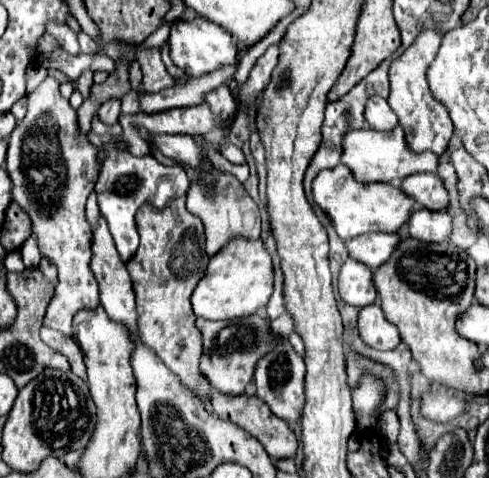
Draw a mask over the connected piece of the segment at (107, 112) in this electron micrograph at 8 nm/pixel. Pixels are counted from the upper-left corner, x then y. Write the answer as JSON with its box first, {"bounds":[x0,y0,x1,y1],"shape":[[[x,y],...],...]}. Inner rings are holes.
{"bounds":[100,100,120,124],"shape":[[[106,100],[100,106],[100,118],[106,124],[114,124],[118,122],[118,114],[120,114],[120,100]]]}

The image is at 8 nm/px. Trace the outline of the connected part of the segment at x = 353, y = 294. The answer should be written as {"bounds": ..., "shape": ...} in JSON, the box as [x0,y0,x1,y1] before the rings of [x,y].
{"bounds":[338,258,376,308],"shape":[[[348,258],[340,270],[338,292],[340,298],[350,306],[364,308],[368,304],[374,304],[376,292],[372,288],[372,272],[364,264]]]}

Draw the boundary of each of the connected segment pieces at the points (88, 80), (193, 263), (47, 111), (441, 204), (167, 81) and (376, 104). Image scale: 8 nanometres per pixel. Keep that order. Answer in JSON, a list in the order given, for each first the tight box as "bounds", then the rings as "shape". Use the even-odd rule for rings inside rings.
[{"bounds":[76,70,93,98],"shape":[[[87,70],[80,76],[80,80],[76,82],[76,88],[84,94],[84,98],[88,98],[88,96],[90,96],[90,88],[92,88],[93,84],[93,73],[90,70]]]},{"bounds":[126,196,212,398],"shape":[[[182,196],[174,198],[166,208],[154,208],[152,204],[142,206],[136,214],[136,228],[140,234],[140,246],[126,266],[136,292],[140,338],[182,380],[188,390],[206,398],[212,388],[198,368],[202,356],[202,338],[194,324],[196,316],[190,304],[192,290],[204,276],[210,260],[206,256],[202,220],[186,210],[186,196]]]},{"bounds":[6,76,100,336],"shape":[[[46,76],[42,84],[34,92],[28,92],[28,112],[16,124],[8,140],[6,152],[6,170],[14,184],[14,202],[32,218],[32,232],[38,234],[38,248],[42,256],[46,256],[58,268],[60,288],[48,306],[44,326],[58,330],[66,336],[72,336],[72,318],[78,310],[96,308],[100,304],[98,298],[98,282],[90,268],[92,256],[92,230],[84,216],[84,206],[88,194],[94,190],[96,176],[98,176],[98,148],[92,146],[80,132],[76,124],[76,110],[70,106],[68,100],[60,94],[60,82],[52,76]]]},{"bounds":[402,174,448,210],"shape":[[[414,174],[402,180],[402,192],[414,198],[428,210],[446,210],[448,192],[442,188],[440,178],[434,174]]]},{"bounds":[136,48,176,92],"shape":[[[136,48],[136,62],[142,68],[142,84],[146,92],[152,92],[152,88],[168,88],[174,86],[176,80],[166,72],[166,66],[160,58],[160,48]]]},{"bounds":[364,96,398,132],"shape":[[[372,96],[368,100],[364,116],[366,116],[368,126],[374,130],[380,130],[380,132],[388,132],[398,124],[396,114],[392,112],[392,108],[388,106],[388,102],[382,96]]]}]

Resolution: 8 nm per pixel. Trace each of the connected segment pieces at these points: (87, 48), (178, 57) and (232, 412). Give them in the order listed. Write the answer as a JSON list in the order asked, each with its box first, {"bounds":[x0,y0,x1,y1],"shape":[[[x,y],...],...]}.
[{"bounds":[78,32,98,54],"shape":[[[86,32],[78,34],[78,44],[80,44],[80,52],[84,52],[84,54],[96,54],[98,52],[98,46],[94,44],[94,40]]]},{"bounds":[168,16,238,76],"shape":[[[196,16],[192,20],[178,20],[170,26],[170,36],[168,36],[168,44],[170,44],[170,58],[172,62],[182,68],[188,76],[204,76],[208,72],[214,72],[226,64],[234,64],[236,62],[236,52],[238,46],[232,38],[230,32],[226,32],[222,26],[204,20],[202,16]]]},{"bounds":[210,392,298,462],"shape":[[[212,392],[210,394],[210,404],[212,404],[212,412],[222,418],[222,420],[230,420],[238,426],[242,426],[244,430],[248,430],[254,438],[258,438],[258,442],[264,446],[264,450],[268,452],[268,456],[276,462],[280,458],[294,458],[296,448],[298,448],[298,440],[296,434],[290,430],[290,426],[274,416],[270,412],[270,408],[256,396],[246,396],[246,394],[238,394],[238,396],[228,396],[222,392]]]}]

